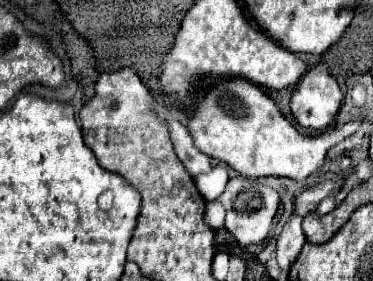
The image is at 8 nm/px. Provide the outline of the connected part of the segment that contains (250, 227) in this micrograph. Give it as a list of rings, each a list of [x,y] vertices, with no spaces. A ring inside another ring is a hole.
[[[232,177],[226,185],[226,191],[218,197],[218,201],[224,205],[226,209],[226,223],[224,229],[228,233],[232,233],[236,237],[236,241],[246,247],[246,245],[254,245],[254,243],[262,243],[270,231],[272,219],[276,215],[278,209],[278,193],[270,187],[258,185],[248,181],[246,177]]]

